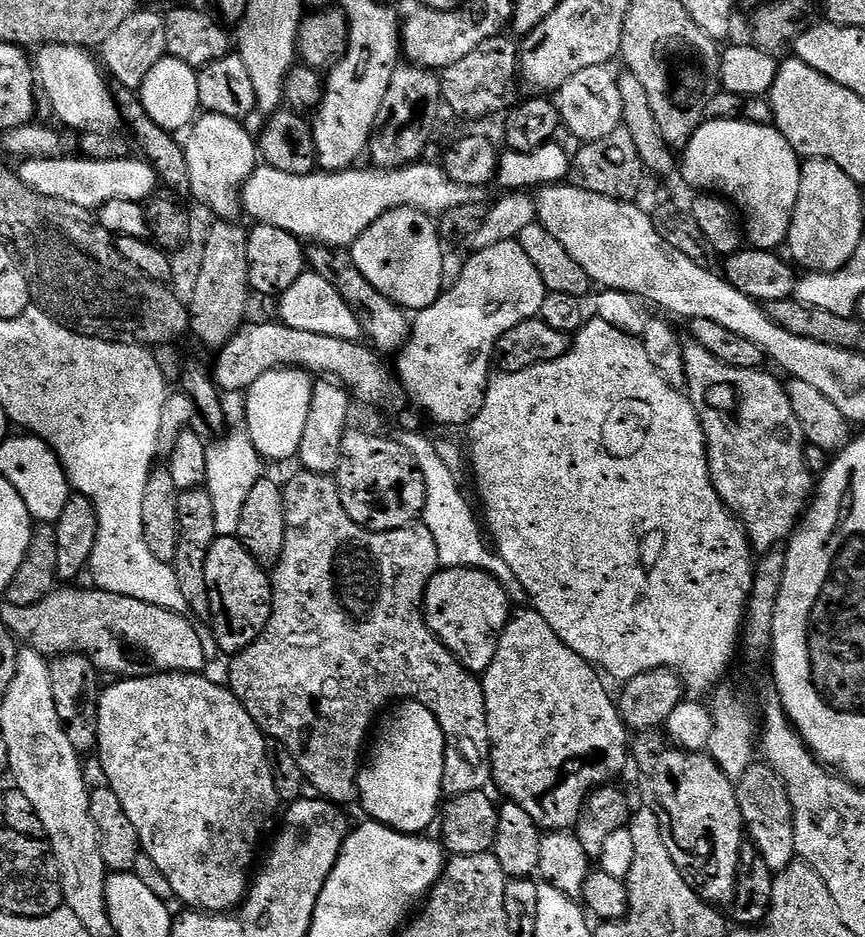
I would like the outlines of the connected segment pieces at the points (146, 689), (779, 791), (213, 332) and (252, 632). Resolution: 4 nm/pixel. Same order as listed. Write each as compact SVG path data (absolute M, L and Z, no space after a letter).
M158 672L154 676L134 676L120 678L98 696L98 703L94 708L96 721L96 749L100 754L100 768L104 771L107 787L118 794L118 802L122 802L122 810L126 818L130 818L130 826L140 839L142 852L148 855L151 861L158 866L158 870L166 876L177 901L181 900L183 907L203 913L230 913L239 908L248 895L250 887L250 874L252 859L256 856L256 847L260 844L260 835L264 827L272 820L276 807L281 807L274 778L271 776L269 741L266 739L259 726L250 718L248 711L244 709L244 703L239 700L232 689L223 683L215 684L207 680L207 675L195 672Z
M753 762L739 780L735 781L735 786L747 839L760 852L772 873L781 872L786 865L797 859L788 788L780 776L764 762Z
M219 221L209 230L200 268L194 282L192 298L188 301L190 328L208 346L219 348L243 323L246 305L250 301L247 265L243 258L244 238L233 223Z
M220 534L213 540L206 554L204 577L212 636L216 639L217 646L227 654L241 652L260 637L272 613L269 573L244 549L236 536Z

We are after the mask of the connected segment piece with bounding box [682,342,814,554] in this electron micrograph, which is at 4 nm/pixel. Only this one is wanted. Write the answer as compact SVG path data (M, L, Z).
M688 342L682 349L686 395L704 431L708 473L714 490L725 508L744 528L753 553L766 553L772 547L784 544L796 531L796 525L800 523L814 495L814 476L812 480L808 464L804 461L804 431L794 414L787 389L770 373L760 372L759 367L735 368L724 364L711 356L701 344Z

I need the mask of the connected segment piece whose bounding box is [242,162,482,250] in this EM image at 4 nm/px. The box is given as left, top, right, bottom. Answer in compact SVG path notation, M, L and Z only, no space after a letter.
M417 162L407 164L404 168L389 170L345 170L342 172L313 171L307 176L286 174L282 170L274 170L267 166L257 167L256 171L242 185L242 208L249 212L257 224L278 226L278 230L286 230L292 236L300 237L304 242L329 244L331 248L347 249L361 236L372 223L395 208L413 208L421 214L439 214L452 210L454 206L481 203L481 189L470 186L458 186L444 174L439 163L424 164Z

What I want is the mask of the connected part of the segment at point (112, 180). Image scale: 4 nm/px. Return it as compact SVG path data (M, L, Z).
M64 154L46 160L25 159L21 163L24 165L18 168L20 181L46 198L58 198L89 210L98 210L106 202L134 202L139 205L157 191L156 171L143 158L94 160L77 156Z

